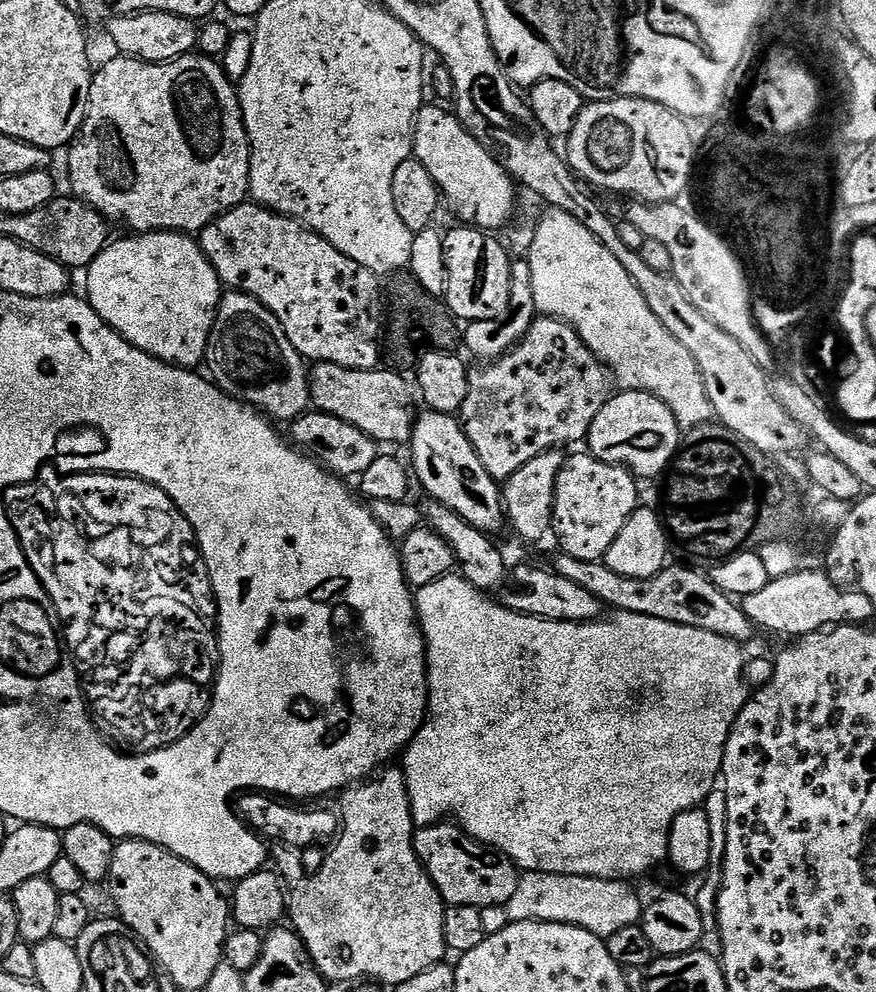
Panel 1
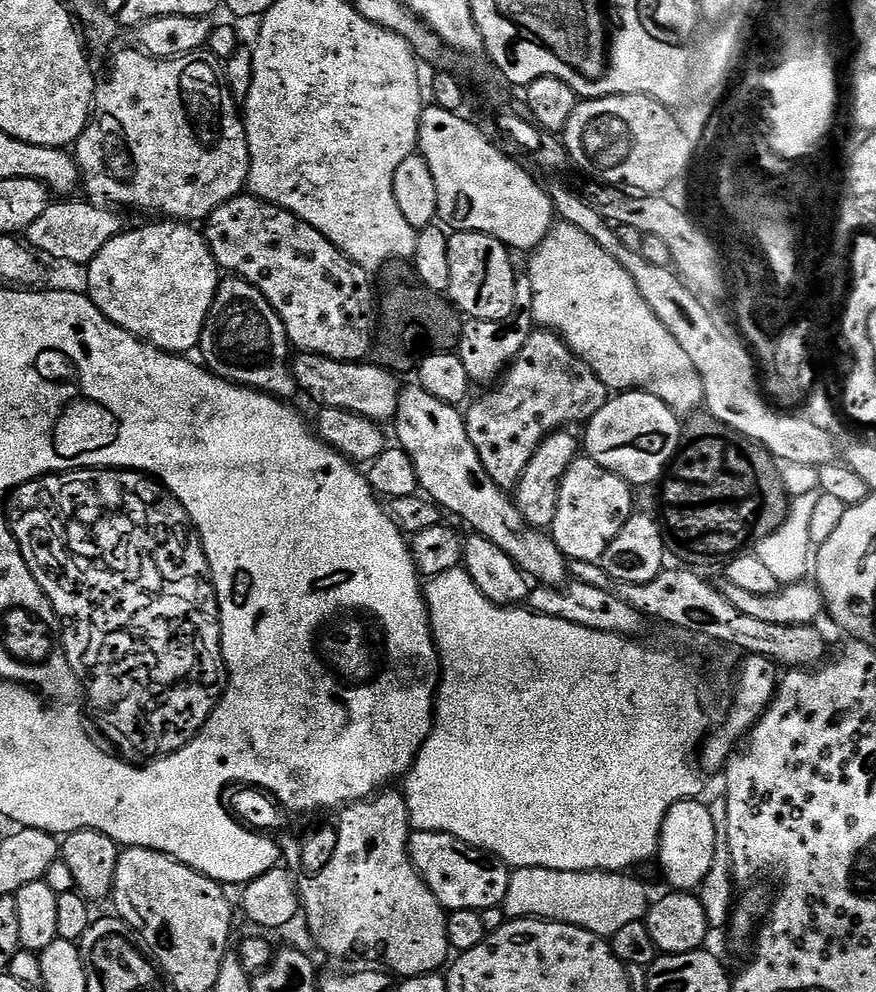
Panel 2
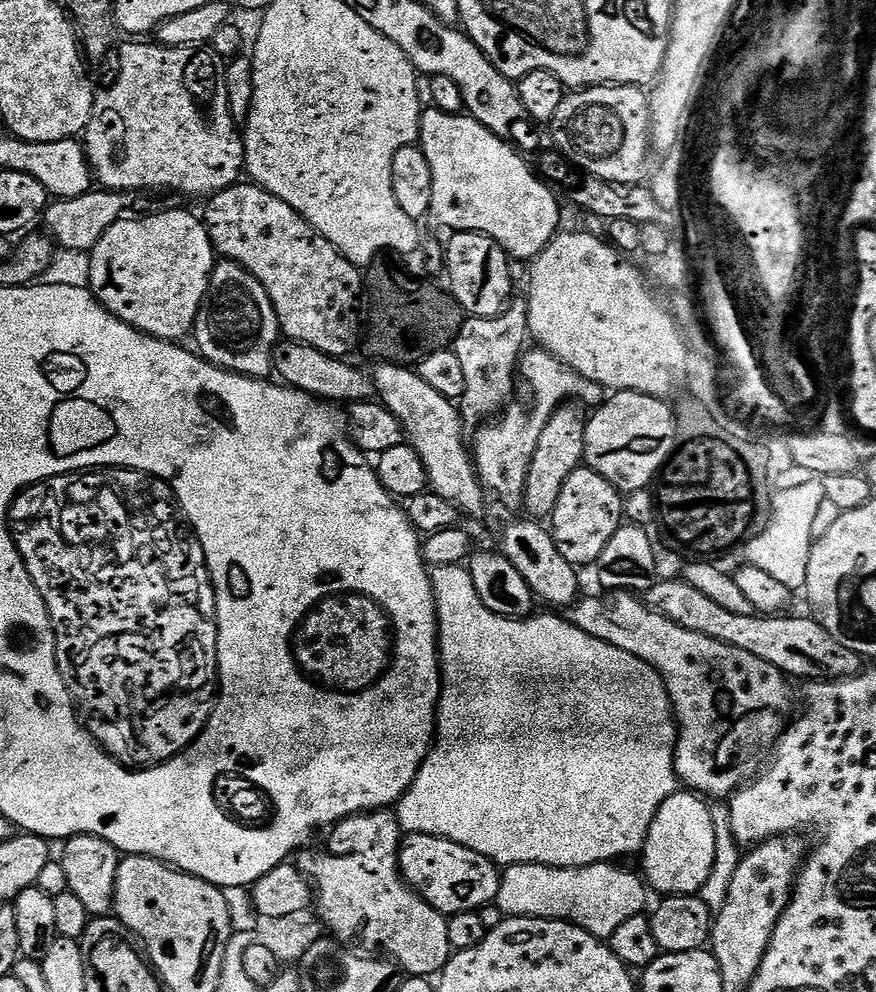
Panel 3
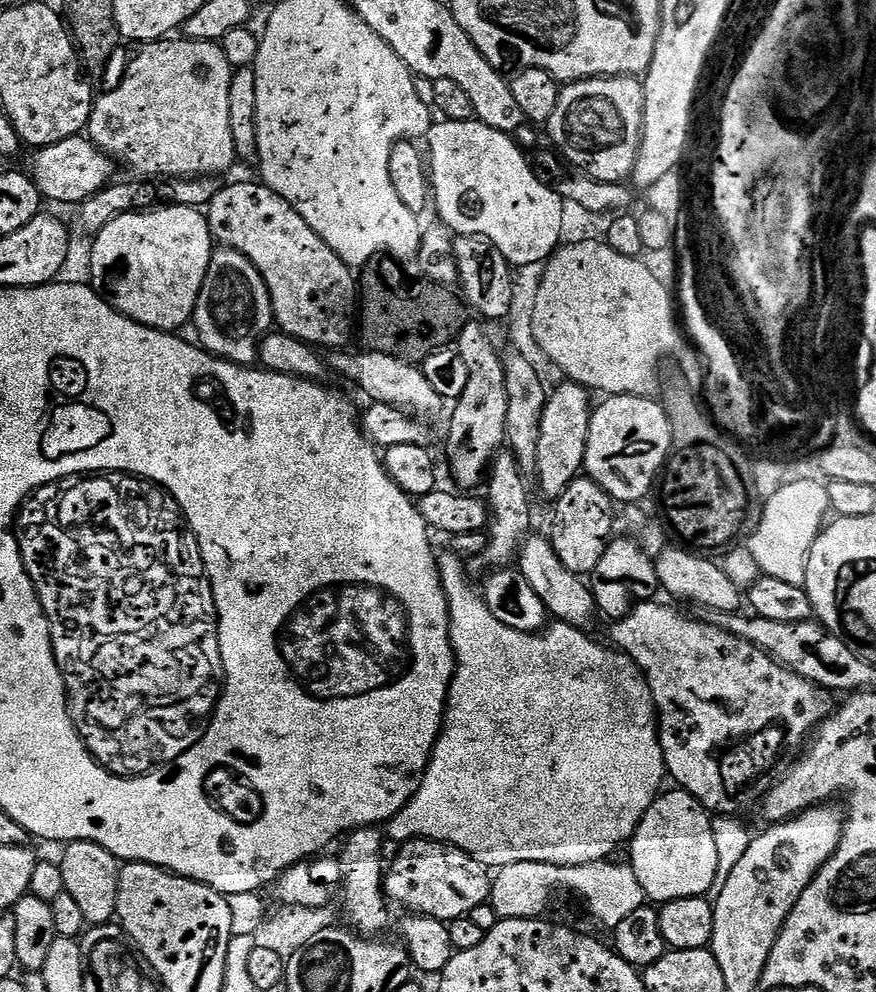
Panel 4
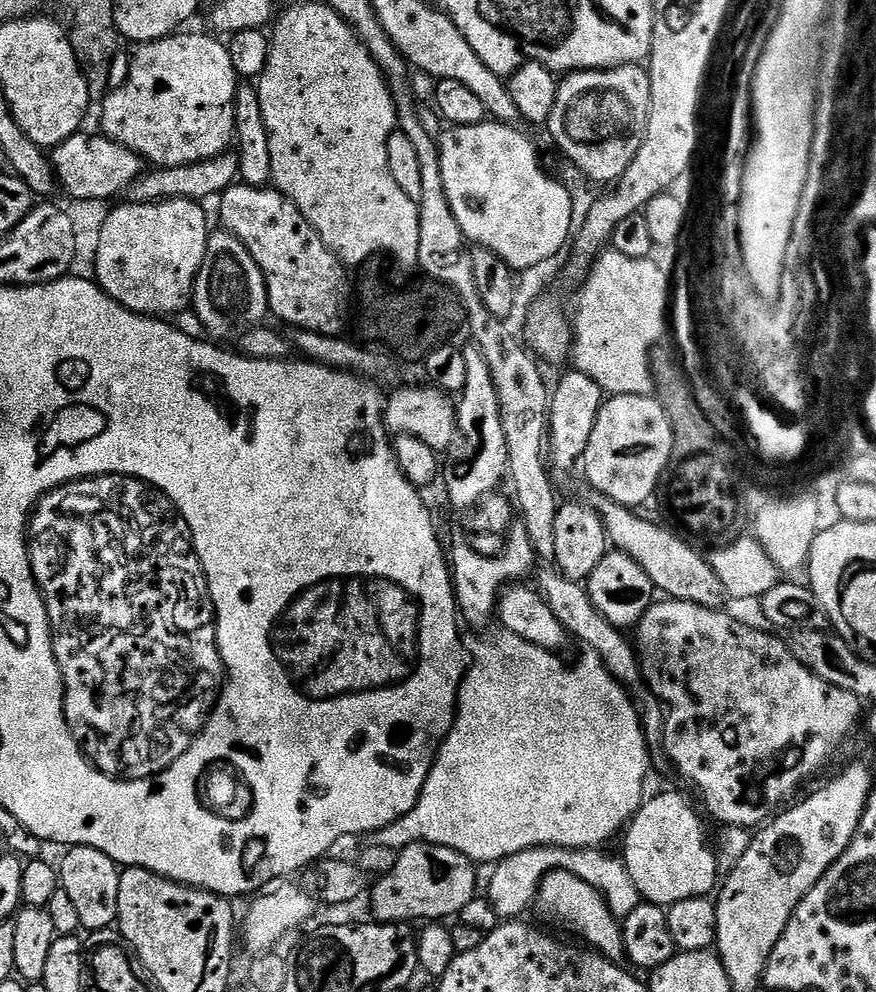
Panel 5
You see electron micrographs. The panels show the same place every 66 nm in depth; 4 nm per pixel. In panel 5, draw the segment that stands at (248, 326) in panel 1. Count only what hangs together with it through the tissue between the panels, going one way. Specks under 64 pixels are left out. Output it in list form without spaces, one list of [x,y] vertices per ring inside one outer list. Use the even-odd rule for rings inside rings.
[[[216,230],[209,235],[200,273],[196,275],[196,287],[192,293],[191,303],[194,308],[196,304],[197,318],[208,327],[209,334],[207,333],[207,335],[216,342],[228,342],[224,340],[230,339],[231,336],[232,339],[239,337],[242,331],[241,326],[259,325],[263,321],[260,319],[264,315],[266,317],[269,315],[268,291],[266,282],[262,278],[262,270],[258,270],[258,262],[254,262],[250,250],[246,250],[246,246],[242,246],[242,242],[238,242],[238,238],[234,238],[234,234]]]

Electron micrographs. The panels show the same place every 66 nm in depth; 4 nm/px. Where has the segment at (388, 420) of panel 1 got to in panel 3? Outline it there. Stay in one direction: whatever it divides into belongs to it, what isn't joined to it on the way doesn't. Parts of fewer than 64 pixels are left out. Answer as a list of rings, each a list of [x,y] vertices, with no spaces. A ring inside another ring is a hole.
[[[287,338],[281,339],[274,349],[275,375],[288,387],[305,392],[307,396],[315,396],[321,402],[364,402],[373,395],[373,377],[348,363],[352,362],[339,356],[328,356],[322,350],[314,350],[314,346],[306,346],[302,342]]]

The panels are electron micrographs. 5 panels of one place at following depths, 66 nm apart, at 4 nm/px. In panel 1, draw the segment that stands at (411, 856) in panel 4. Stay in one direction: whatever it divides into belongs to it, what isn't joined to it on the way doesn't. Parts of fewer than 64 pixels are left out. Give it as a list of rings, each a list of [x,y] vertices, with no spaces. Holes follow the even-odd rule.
[[[455,822],[416,828],[412,834],[412,845],[447,907],[474,906],[481,909],[507,906],[514,890],[518,890],[521,873],[510,857],[497,848],[479,844],[473,836],[466,835],[463,828]]]

